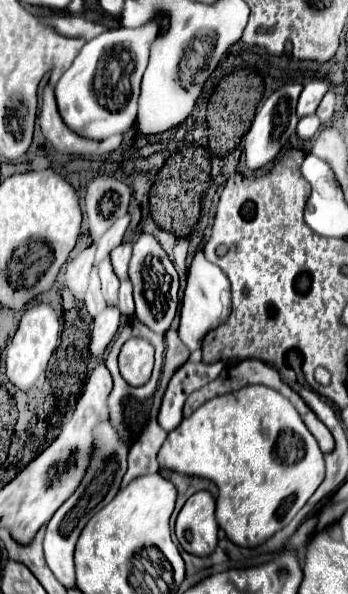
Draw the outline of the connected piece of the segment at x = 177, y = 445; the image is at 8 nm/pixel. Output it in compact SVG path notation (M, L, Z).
M247 385L239 391L225 393L209 399L193 415L171 431L159 451L159 465L185 473L211 479L217 489L217 523L239 547L257 547L265 543L275 531L285 527L295 513L307 503L325 477L323 453L317 439L305 427L293 403L265 385Z

